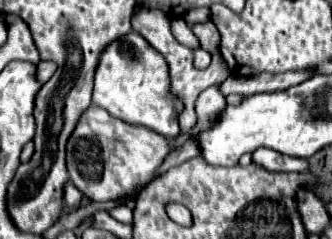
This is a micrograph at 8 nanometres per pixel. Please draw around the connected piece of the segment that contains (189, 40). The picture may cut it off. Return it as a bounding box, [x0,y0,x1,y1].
[172,18,200,48]

